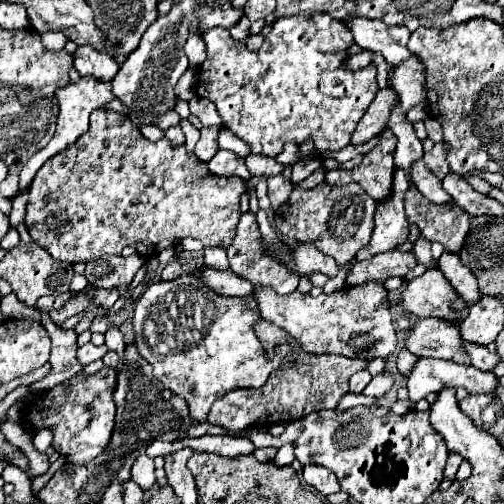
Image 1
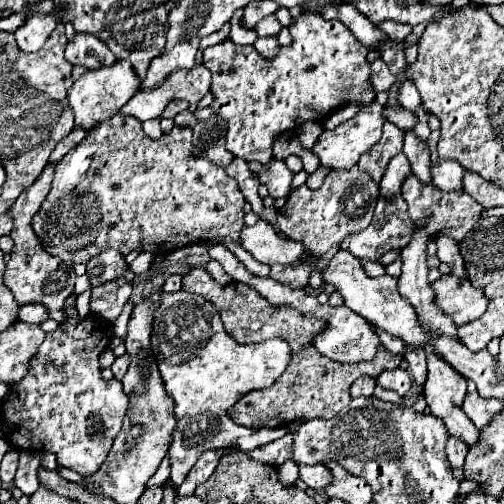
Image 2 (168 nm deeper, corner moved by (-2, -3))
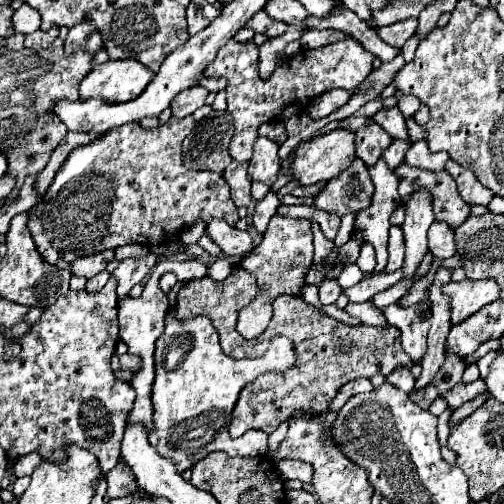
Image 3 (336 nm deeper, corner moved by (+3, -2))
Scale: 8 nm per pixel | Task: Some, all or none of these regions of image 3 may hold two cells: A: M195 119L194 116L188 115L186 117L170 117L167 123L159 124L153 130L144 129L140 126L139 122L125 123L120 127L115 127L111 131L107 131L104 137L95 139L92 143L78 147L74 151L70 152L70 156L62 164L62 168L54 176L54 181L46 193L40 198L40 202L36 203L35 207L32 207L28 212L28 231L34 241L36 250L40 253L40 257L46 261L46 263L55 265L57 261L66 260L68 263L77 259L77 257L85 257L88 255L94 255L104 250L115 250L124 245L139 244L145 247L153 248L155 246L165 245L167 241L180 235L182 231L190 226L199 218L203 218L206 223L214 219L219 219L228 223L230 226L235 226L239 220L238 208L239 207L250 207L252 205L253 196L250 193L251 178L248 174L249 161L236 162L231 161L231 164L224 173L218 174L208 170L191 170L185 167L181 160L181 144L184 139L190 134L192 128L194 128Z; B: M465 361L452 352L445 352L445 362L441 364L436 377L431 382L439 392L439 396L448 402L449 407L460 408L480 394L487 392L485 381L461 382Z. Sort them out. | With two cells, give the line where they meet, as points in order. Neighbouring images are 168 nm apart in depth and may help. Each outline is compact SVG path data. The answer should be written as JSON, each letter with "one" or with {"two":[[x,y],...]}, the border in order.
{"A":{"two":[[221,174],[229,189],[229,196],[237,208]]},"B":{"two":[[460,382],[449,389],[439,394]]}}

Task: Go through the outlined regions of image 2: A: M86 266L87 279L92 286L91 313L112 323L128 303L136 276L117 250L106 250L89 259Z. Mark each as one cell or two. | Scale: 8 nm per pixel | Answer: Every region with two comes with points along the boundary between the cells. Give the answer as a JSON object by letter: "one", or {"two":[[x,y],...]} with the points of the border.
{"A":{"two":[[131,283],[119,278],[92,287]]}}

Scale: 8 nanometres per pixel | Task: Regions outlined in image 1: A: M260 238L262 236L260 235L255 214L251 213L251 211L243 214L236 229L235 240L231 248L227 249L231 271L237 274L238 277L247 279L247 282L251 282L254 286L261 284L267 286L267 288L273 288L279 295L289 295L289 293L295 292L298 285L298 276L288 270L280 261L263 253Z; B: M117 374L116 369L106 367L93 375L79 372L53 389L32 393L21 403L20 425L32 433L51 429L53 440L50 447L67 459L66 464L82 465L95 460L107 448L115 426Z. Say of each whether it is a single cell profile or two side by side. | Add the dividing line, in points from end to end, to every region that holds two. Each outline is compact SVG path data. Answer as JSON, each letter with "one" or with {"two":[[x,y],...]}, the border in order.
{"A":"one","B":"one"}

